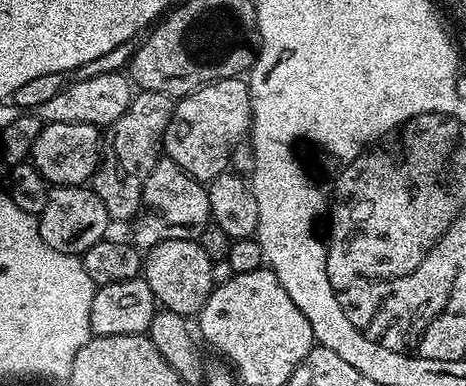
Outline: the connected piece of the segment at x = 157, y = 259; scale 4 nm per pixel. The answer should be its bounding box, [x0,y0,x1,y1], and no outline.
[143,239,215,319]

